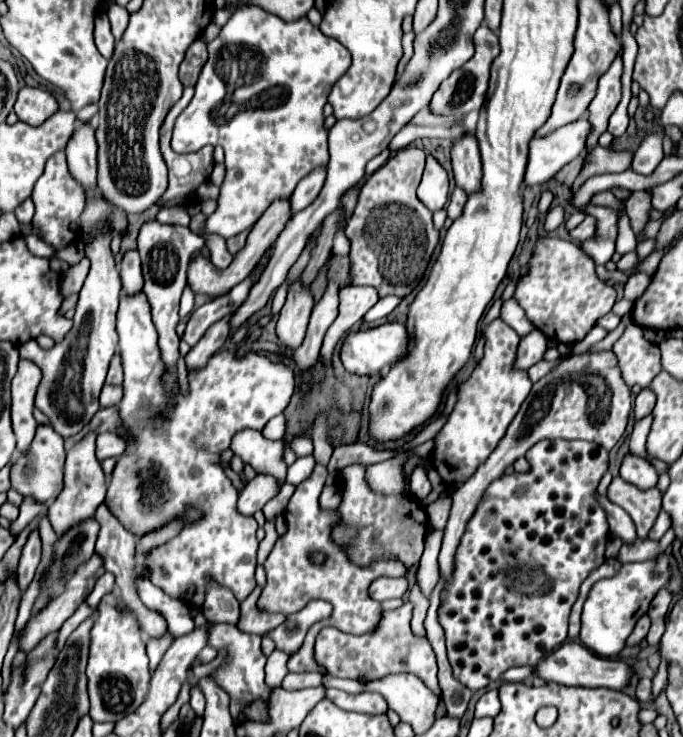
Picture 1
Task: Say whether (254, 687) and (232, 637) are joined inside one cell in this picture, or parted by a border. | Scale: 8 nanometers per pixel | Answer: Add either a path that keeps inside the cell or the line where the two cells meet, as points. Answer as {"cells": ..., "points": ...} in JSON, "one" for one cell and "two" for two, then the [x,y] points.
{"cells":"one","points":[[252,680]]}

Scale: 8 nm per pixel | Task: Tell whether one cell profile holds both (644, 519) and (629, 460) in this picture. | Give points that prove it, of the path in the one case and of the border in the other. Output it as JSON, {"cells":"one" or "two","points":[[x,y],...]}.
{"cells":"two","points":[[619,476],[622,477],[624,481],[627,481],[629,484],[635,485],[638,489],[648,490],[656,486]]}

